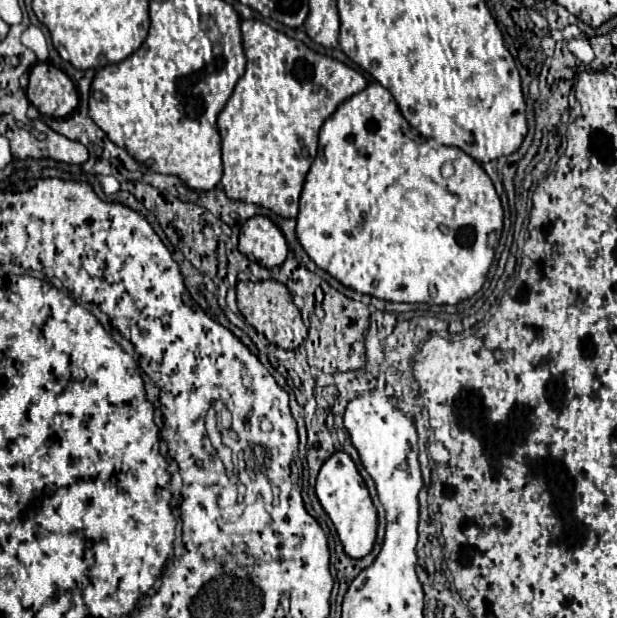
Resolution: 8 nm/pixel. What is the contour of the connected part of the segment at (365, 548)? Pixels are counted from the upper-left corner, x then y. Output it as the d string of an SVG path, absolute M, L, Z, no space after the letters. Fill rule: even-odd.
M337 451L331 455L317 477L317 499L323 505L325 513L335 525L335 531L339 535L339 541L343 545L343 551L351 559L361 559L371 553L375 545L375 533L377 533L377 511L371 501L371 495L363 483L363 477L359 475L355 463L347 453Z

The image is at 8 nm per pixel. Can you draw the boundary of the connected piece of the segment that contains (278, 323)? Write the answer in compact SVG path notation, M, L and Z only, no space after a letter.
M273 279L259 281L259 283L237 283L237 305L243 313L245 321L253 325L257 331L261 331L269 343L281 347L281 349L297 349L305 335L305 325L301 319L299 309L293 305L293 297L287 291L283 283L277 283Z

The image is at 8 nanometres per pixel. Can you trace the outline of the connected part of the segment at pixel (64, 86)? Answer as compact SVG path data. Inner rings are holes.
M37 63L31 69L27 97L37 109L41 107L41 115L55 119L67 117L79 103L75 85L53 63Z

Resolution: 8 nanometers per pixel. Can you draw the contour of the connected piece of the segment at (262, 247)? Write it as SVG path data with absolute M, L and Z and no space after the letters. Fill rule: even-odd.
M251 217L239 233L239 251L261 267L273 269L281 265L289 253L287 241L269 217Z

